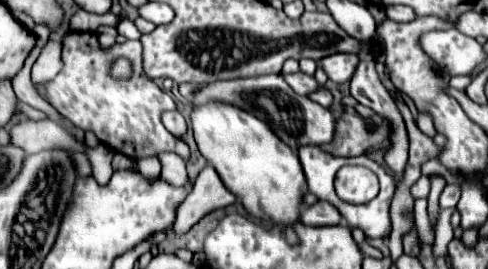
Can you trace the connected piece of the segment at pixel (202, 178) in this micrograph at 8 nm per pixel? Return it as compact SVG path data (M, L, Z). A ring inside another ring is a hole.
M206 165L200 171L192 191L188 193L184 203L178 207L174 231L184 233L194 223L198 223L206 213L220 209L220 207L228 207L234 201L236 201L236 195L226 189L226 185L218 177L216 169L212 165Z

